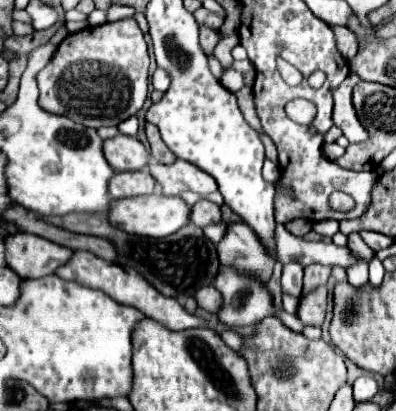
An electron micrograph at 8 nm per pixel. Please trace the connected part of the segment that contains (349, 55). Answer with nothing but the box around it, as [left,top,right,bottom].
[332,27,358,61]

